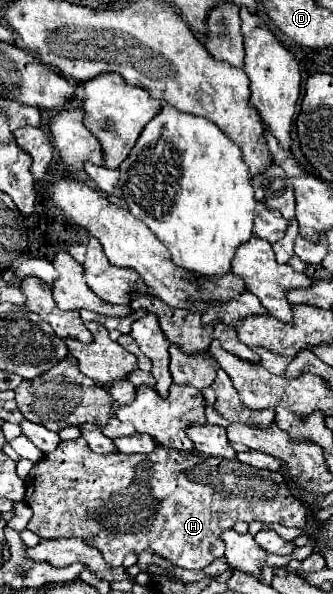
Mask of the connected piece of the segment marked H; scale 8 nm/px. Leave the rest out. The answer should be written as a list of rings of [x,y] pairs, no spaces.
[[[83,438],[77,440],[63,440],[59,444],[59,448],[55,448],[55,452],[47,454],[45,458],[41,458],[29,472],[27,480],[25,480],[27,492],[25,492],[25,502],[29,504],[29,508],[33,510],[33,518],[27,524],[29,530],[33,530],[35,534],[39,534],[41,538],[81,538],[87,544],[99,548],[103,552],[103,558],[107,558],[107,564],[111,566],[121,566],[125,556],[129,552],[133,554],[141,554],[145,550],[155,552],[159,556],[163,556],[165,560],[169,560],[171,564],[179,566],[179,568],[187,568],[187,570],[203,570],[207,566],[211,566],[211,562],[219,560],[225,556],[225,544],[221,540],[221,534],[225,530],[231,530],[235,522],[261,522],[261,524],[285,524],[285,526],[295,526],[295,528],[303,528],[307,524],[309,518],[309,510],[307,506],[293,496],[289,482],[283,478],[281,472],[269,472],[269,470],[259,470],[259,468],[251,468],[247,464],[241,464],[239,460],[223,460],[223,458],[211,458],[211,456],[197,456],[197,454],[183,454],[183,452],[175,452],[163,446],[157,446],[151,454],[123,454],[123,452],[113,452],[113,454],[95,454],[87,442]]]

